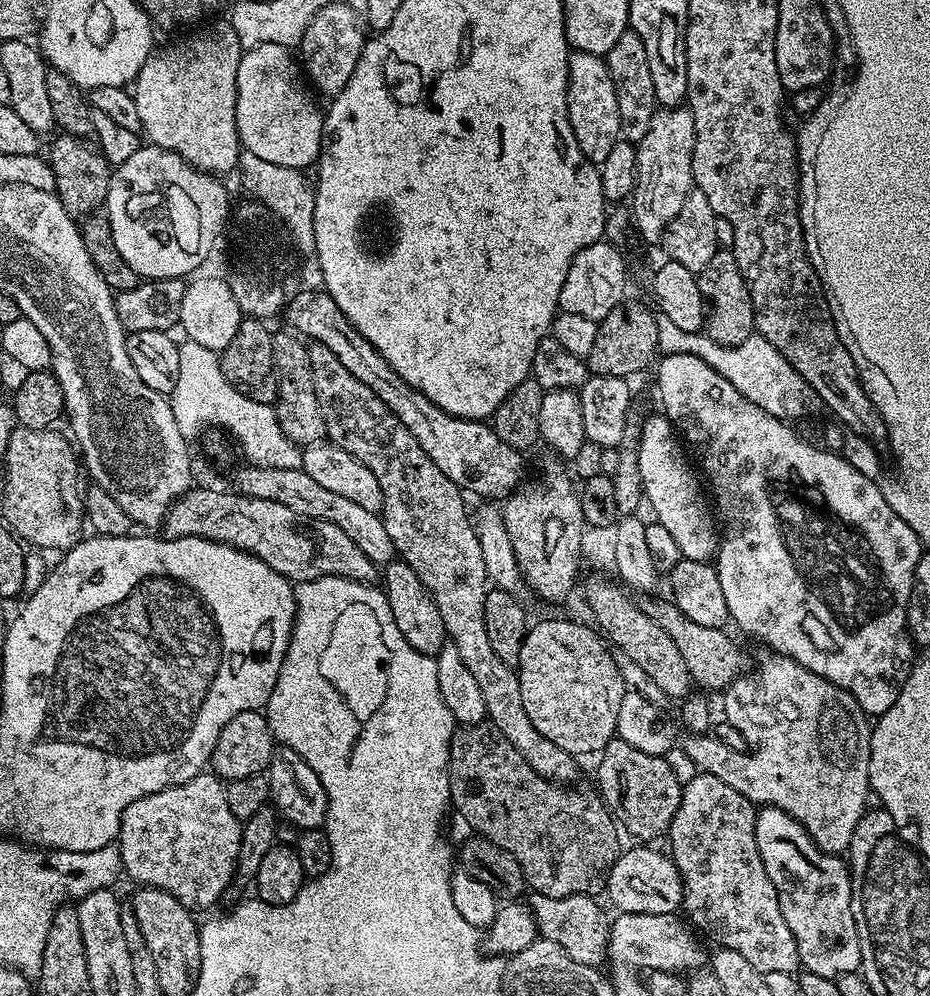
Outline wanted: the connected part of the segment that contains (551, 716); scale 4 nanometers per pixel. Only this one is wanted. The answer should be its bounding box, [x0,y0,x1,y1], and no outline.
[518,620,626,758]

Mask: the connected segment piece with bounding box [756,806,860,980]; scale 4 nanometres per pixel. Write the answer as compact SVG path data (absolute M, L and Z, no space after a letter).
M764 806L757 811L756 841L762 866L766 866L766 874L770 874L774 890L778 890L782 918L786 918L786 926L794 934L803 971L822 974L831 980L857 971L860 943L852 913L849 865L839 855L821 850L804 827L781 808Z

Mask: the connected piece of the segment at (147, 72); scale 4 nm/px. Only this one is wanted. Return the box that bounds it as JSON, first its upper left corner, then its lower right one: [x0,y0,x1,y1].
[132,20,242,174]

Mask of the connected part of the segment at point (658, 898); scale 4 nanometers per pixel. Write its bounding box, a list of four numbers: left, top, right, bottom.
[606,846,684,914]

